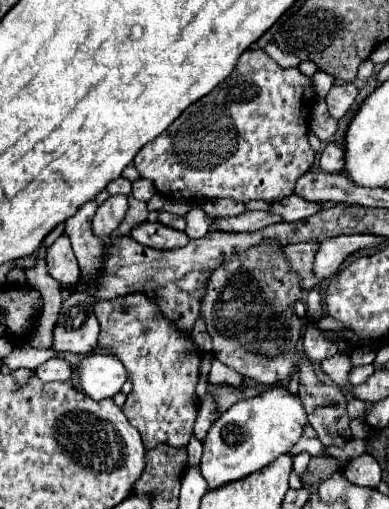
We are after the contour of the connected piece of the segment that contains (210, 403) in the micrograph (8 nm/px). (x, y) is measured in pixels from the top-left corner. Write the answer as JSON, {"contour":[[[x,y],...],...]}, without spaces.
{"contour":[[[206,393],[200,401],[200,411],[198,411],[198,417],[196,417],[196,423],[194,423],[194,437],[196,439],[204,439],[210,425],[220,417],[218,413],[218,403],[214,399],[212,393]]]}

